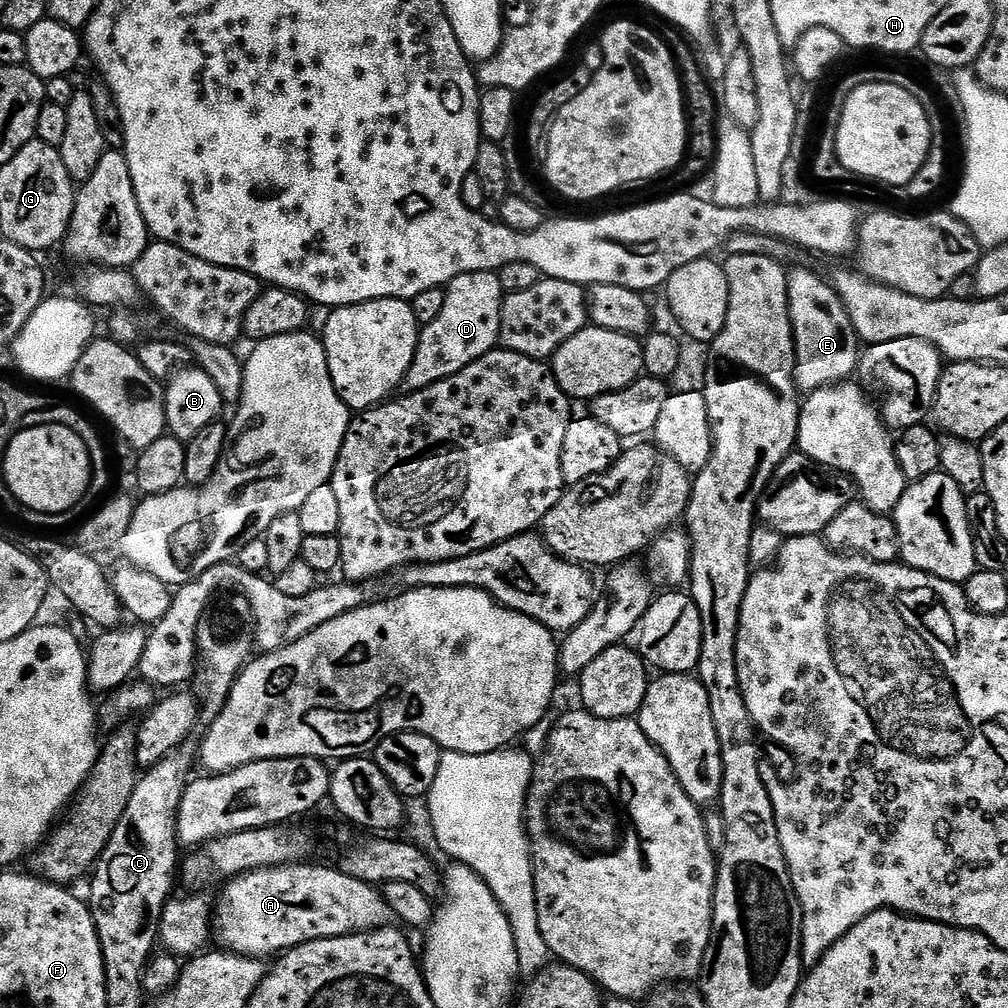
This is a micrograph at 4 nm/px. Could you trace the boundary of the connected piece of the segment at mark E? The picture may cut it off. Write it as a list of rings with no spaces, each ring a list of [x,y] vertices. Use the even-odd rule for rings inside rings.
[[[808,268],[788,272],[788,313],[792,319],[792,341],[796,344],[796,386],[801,393],[811,394],[819,388],[842,384],[857,371],[862,355],[862,341],[850,322],[850,314],[840,301],[840,295],[827,279]]]

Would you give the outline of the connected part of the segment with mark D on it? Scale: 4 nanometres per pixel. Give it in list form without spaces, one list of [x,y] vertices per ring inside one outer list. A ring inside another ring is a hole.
[[[467,272],[451,280],[443,291],[442,312],[420,330],[414,362],[406,377],[407,387],[412,390],[450,378],[458,374],[458,370],[466,370],[470,362],[493,351],[500,339],[500,315],[506,294],[497,273]]]

